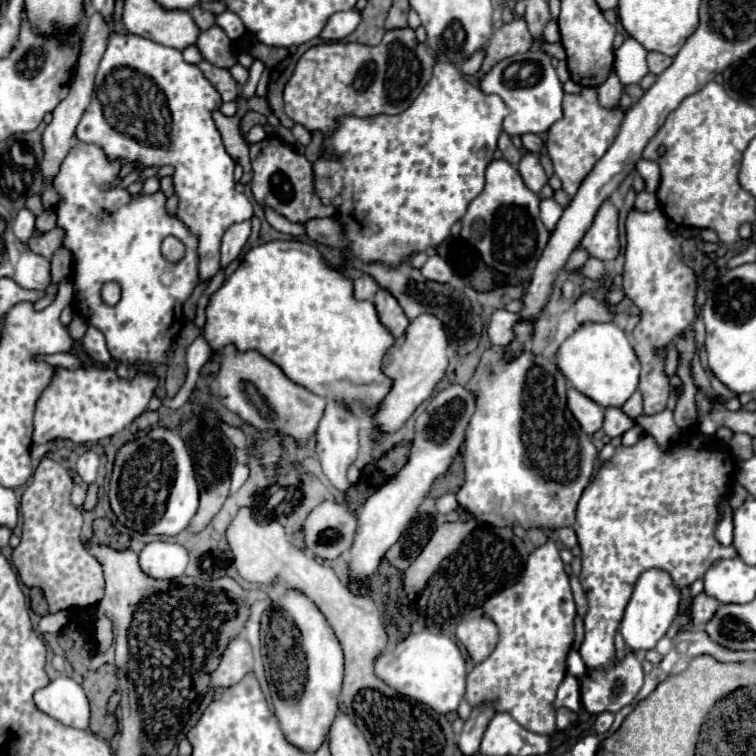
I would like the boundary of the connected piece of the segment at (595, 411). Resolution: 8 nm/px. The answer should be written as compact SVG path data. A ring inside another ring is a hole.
M568 389L568 407L570 407L572 415L578 419L580 427L588 435L592 435L592 433L596 433L596 431L602 429L602 423L604 423L604 407L600 407L598 403L594 403L592 399L588 399L580 391Z

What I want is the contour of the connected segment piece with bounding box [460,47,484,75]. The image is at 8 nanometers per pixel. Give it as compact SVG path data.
M484 47L478 49L472 57L468 57L460 69L462 69L464 75L476 75L478 69L480 69L480 65L482 65L482 61L484 61Z

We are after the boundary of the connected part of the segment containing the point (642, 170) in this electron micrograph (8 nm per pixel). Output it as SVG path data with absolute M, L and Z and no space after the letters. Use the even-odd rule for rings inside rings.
M640 159L636 163L636 171L640 173L640 177L644 179L646 183L646 191L648 193L656 193L658 189L658 183L660 183L660 169L654 161L646 161L646 159Z

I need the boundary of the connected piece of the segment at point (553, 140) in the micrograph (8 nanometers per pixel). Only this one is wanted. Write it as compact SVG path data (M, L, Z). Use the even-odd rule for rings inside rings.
M594 87L582 89L582 93L565 93L562 101L562 119L558 119L548 129L546 149L554 163L554 173L560 177L564 191L574 197L582 179L590 173L594 163L606 153L610 147L610 141L614 141L616 131L624 119L624 113L620 107L616 109L604 109L598 103L598 95Z

